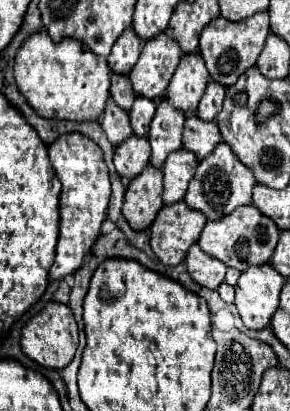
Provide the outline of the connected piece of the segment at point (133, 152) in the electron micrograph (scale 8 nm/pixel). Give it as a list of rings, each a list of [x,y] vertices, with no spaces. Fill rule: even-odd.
[[[141,136],[127,138],[123,144],[115,148],[113,162],[115,162],[117,174],[133,180],[149,164],[149,154],[151,154],[151,146],[147,138],[141,138]]]

